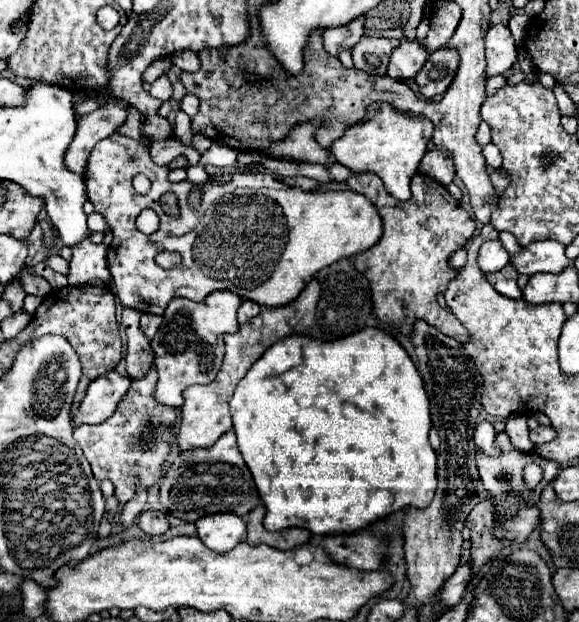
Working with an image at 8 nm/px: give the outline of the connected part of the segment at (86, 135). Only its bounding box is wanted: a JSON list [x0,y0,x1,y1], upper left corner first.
[66,104,126,176]

